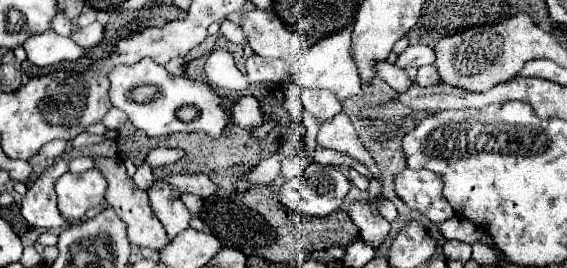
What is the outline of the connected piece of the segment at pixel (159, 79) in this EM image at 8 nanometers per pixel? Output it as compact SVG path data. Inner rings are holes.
M143 59L137 65L119 65L109 73L109 99L113 103L113 107L121 109L127 113L129 121L141 129L145 135L149 137L165 137L171 133L191 133L191 131L203 131L209 137L221 137L223 129L229 123L235 123L241 129L253 129L257 125L263 123L263 113L259 107L259 101L255 97L243 97L235 103L235 107L231 109L231 113L223 111L221 107L221 97L217 97L209 85L199 83L199 81L191 81L187 75L175 77L169 75L165 71L165 67L157 65L151 59ZM181 107L195 107L197 109L197 117L191 121L181 121L177 117L177 111Z

